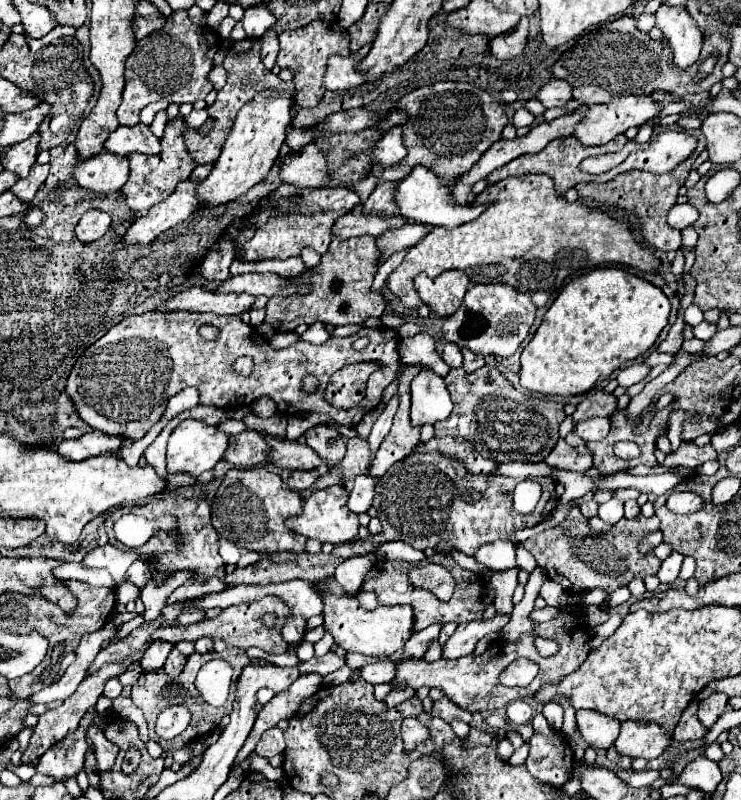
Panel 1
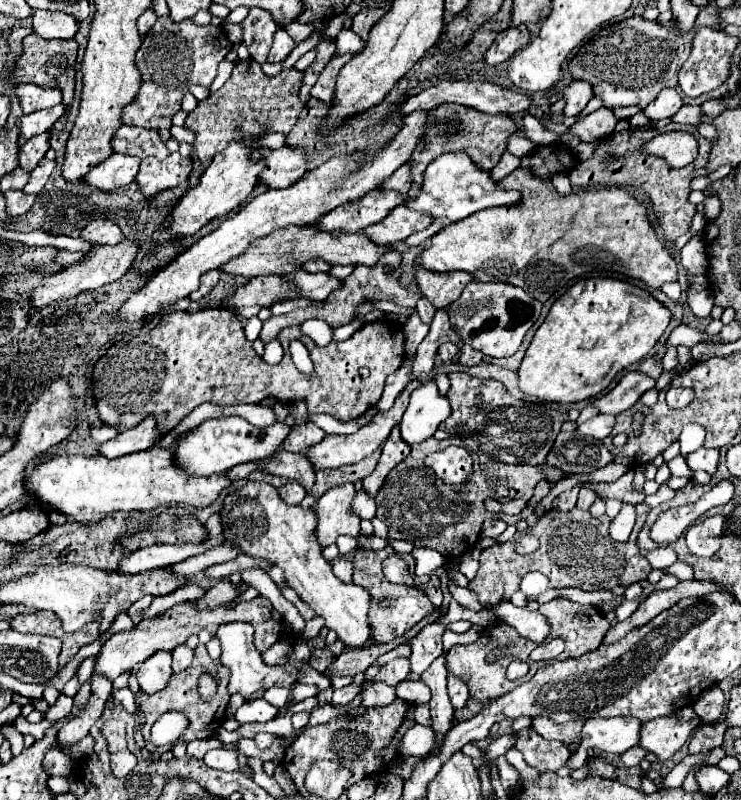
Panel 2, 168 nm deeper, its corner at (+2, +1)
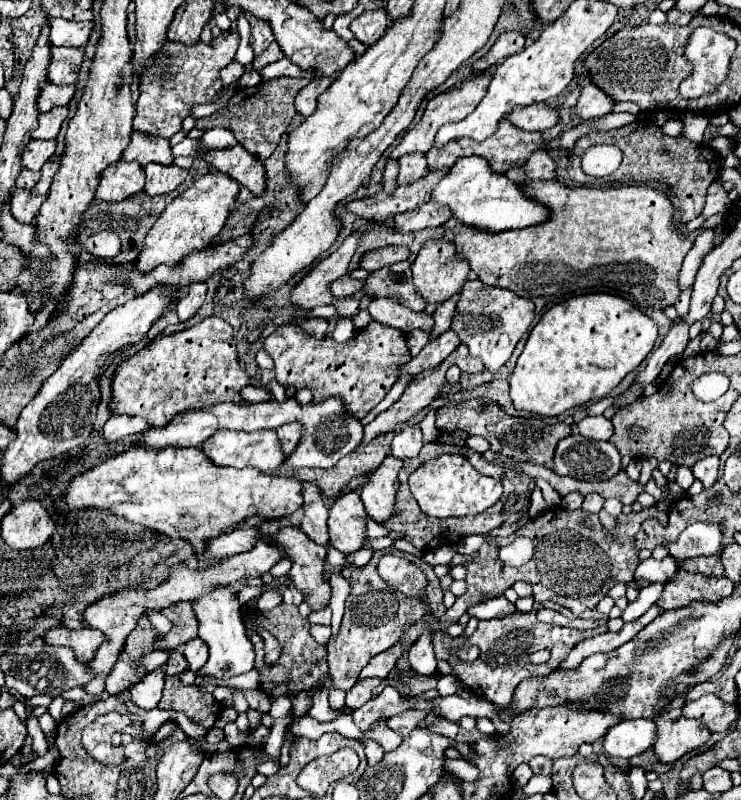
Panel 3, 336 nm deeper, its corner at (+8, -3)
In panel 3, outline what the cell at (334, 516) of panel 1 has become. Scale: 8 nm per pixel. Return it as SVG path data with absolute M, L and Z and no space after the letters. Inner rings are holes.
M358 492L340 494L330 506L328 518L328 536L330 546L340 552L354 552L362 548L362 540L366 536L366 510Z

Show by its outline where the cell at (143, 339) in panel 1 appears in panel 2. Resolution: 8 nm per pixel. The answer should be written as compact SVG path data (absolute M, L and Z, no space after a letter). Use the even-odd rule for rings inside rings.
M204 308L194 314L190 312L170 312L164 314L160 324L140 336L126 336L122 342L114 344L104 358L100 358L94 366L94 394L96 394L96 406L100 412L100 418L104 424L114 426L118 432L138 426L142 418L156 416L158 424L164 430L172 430L180 418L188 416L196 406L204 402L212 404L260 404L264 398L272 396L280 402L292 404L296 400L304 400L308 406L308 412L312 414L330 414L342 422L354 420L362 416L368 408L372 408L378 398L382 396L382 386L386 382L386 376L390 376L404 360L404 332L398 322L390 320L378 320L368 322L360 330L356 330L348 340L344 342L330 342L328 346L320 348L316 346L306 334L302 334L300 326L288 326L278 334L278 340L284 348L284 358L278 366L268 366L266 362L260 362L258 354L252 348L252 342L246 340L244 328L236 314L232 314L228 308ZM292 340L304 342L304 346L310 352L310 358L314 362L312 376L306 376L300 372L288 352L288 346ZM368 368L370 376L366 380L360 378L358 370Z

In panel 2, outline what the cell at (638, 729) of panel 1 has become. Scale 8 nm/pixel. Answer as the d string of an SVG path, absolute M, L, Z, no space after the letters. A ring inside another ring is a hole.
M692 706L676 710L666 718L654 718L642 724L640 746L654 752L660 762L672 758L700 726L700 718Z

